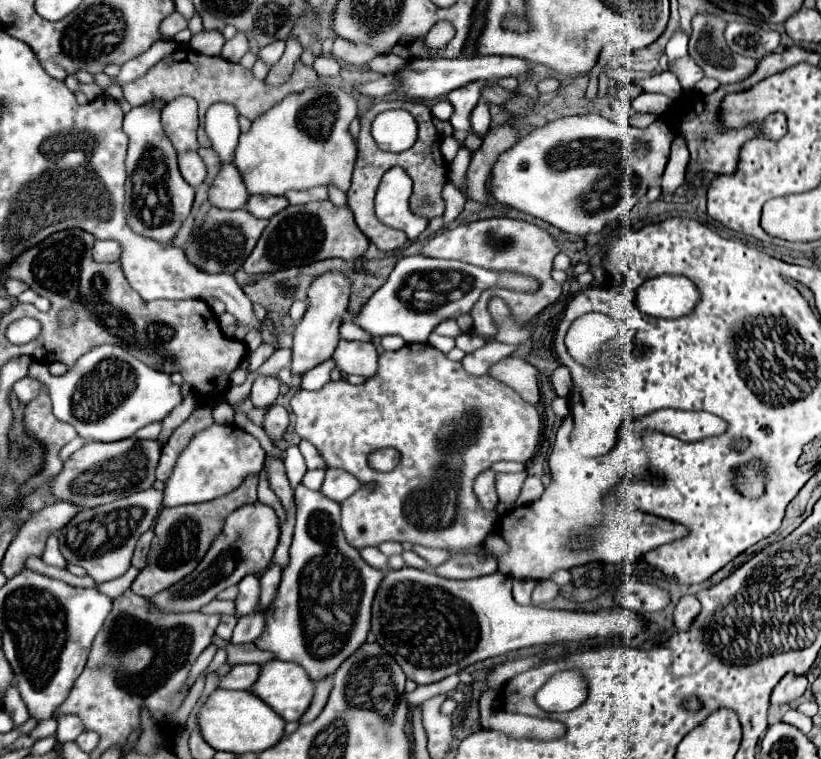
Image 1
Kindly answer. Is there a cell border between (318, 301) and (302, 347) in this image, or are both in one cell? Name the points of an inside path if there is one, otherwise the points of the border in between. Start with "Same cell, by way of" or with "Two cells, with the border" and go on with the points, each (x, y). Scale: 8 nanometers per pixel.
Same cell, by way of (320, 323)

